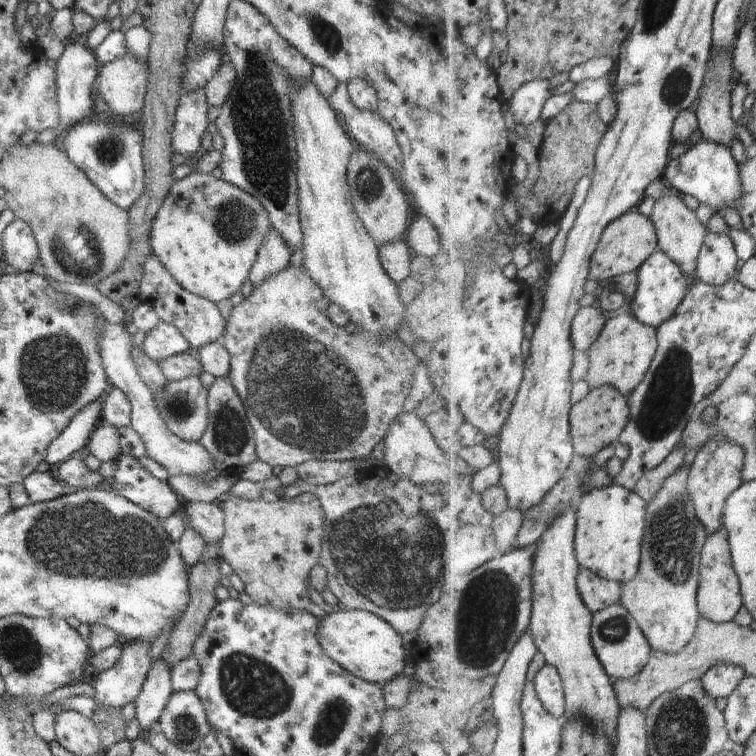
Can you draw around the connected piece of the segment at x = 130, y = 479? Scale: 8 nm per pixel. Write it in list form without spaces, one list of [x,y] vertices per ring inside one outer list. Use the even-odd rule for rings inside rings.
[[[121,452],[114,462],[117,464],[116,472],[106,485],[110,492],[127,498],[160,520],[172,516],[178,509],[181,498],[166,480],[154,477],[136,457]]]

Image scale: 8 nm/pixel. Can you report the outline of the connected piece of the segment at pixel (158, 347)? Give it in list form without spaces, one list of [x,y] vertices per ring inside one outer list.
[[[160,321],[152,330],[147,332],[142,349],[156,362],[180,353],[191,351],[188,341],[173,325]]]

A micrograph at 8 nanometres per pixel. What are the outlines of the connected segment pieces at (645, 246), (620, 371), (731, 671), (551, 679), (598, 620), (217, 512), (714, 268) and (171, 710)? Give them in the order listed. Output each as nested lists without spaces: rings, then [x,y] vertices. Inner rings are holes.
[[[632,210],[616,219],[603,234],[598,250],[592,257],[591,278],[605,285],[610,278],[636,272],[659,248],[659,232],[651,217]]]
[[[622,309],[610,317],[599,342],[591,348],[591,369],[585,380],[591,388],[612,385],[628,398],[643,383],[659,351],[659,327],[644,324],[631,309]]]
[[[720,663],[712,667],[702,679],[712,696],[729,698],[747,676],[747,670],[742,665]]]
[[[546,664],[537,673],[535,685],[540,700],[556,718],[564,718],[567,711],[567,692],[560,671],[551,664]]]
[[[621,603],[595,613],[593,640],[604,668],[614,679],[629,679],[639,675],[651,662],[654,648],[635,616]]]
[[[183,502],[187,526],[192,527],[206,543],[218,543],[225,531],[225,516],[219,502]]]
[[[709,232],[699,256],[698,278],[720,286],[726,281],[738,279],[738,260],[736,244],[729,235]]]
[[[173,690],[158,721],[166,738],[185,751],[197,751],[212,727],[195,691]]]

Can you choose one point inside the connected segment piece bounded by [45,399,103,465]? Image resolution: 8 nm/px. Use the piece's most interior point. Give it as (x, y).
(76, 435)

